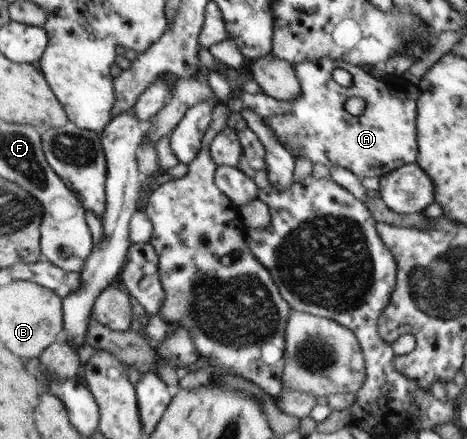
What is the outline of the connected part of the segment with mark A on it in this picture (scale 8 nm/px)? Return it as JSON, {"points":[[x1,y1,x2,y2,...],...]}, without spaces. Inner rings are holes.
{"points":[[318,59,318,61,304,61,304,63,294,64,296,79,300,81,302,93,292,99,292,101,280,101,266,94,250,94,244,92,244,95,232,94,232,97,225,102,226,110,242,114,245,110,250,109,260,115,264,125,268,125,276,141,290,152,292,157,306,157,310,163,322,163,326,167,344,167,352,171,360,180,364,178,381,178,383,175,417,161,417,100,421,91,415,85,409,84,406,90,396,89,392,85,383,82,381,79,372,77,367,71,360,66,356,67,346,61,333,59],[334,69,346,69,352,75,353,84,349,87,341,86,334,78,332,72],[351,97,364,98,366,109,358,117,348,113,345,108,347,99]]}

